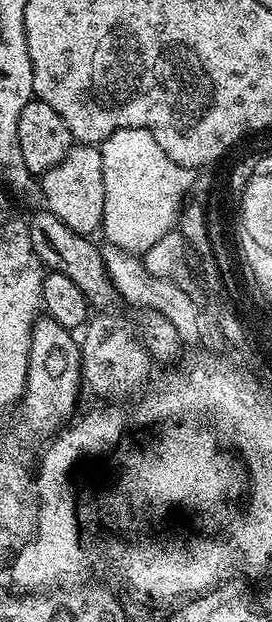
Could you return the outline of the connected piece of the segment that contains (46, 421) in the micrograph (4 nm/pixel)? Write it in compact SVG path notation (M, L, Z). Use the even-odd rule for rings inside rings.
M49 317L37 318L32 327L28 376L24 386L24 398L18 411L29 419L29 424L35 425L45 433L56 430L59 432L73 418L71 415L75 413L76 407L78 411L80 387L82 388L80 345L77 336L74 337L71 333L73 332L69 328Z

